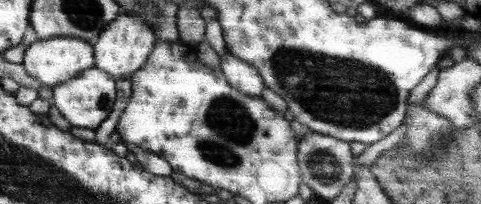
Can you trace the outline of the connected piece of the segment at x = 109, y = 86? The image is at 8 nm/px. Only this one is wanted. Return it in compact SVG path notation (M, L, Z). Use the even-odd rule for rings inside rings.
M96 67L83 71L77 78L52 88L53 98L49 105L55 106L71 124L83 130L95 130L113 111L116 102L116 81Z

